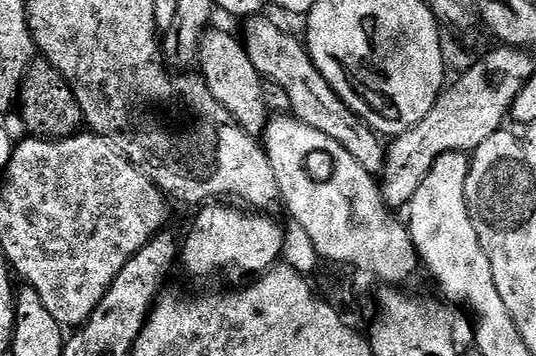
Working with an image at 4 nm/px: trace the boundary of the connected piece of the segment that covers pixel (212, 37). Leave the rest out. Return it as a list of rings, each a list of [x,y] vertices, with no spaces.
[[[216,26],[210,27],[201,39],[201,55],[199,57],[199,75],[205,79],[207,90],[227,110],[233,121],[248,136],[260,137],[267,123],[265,106],[265,84],[263,78],[251,66],[251,58],[245,53],[245,45],[229,32]]]

